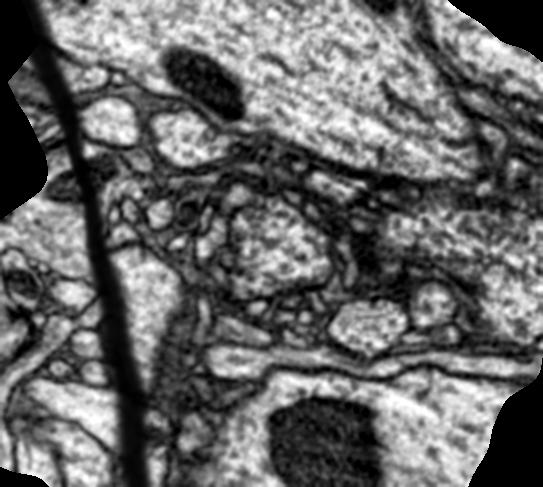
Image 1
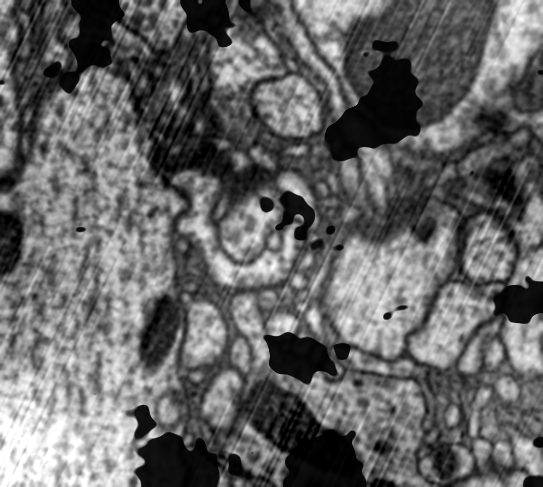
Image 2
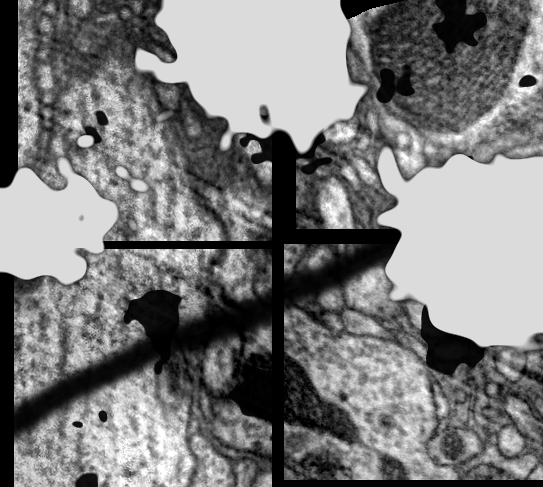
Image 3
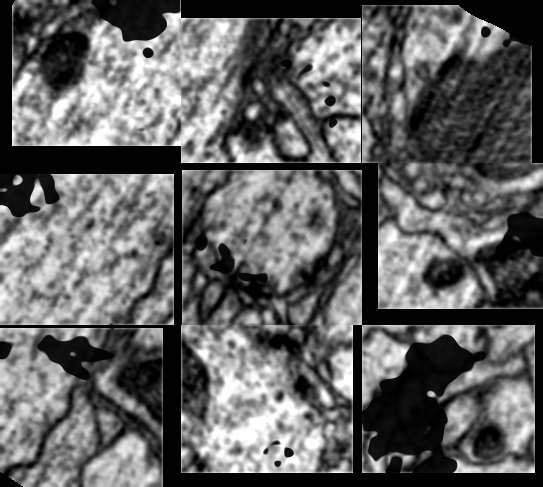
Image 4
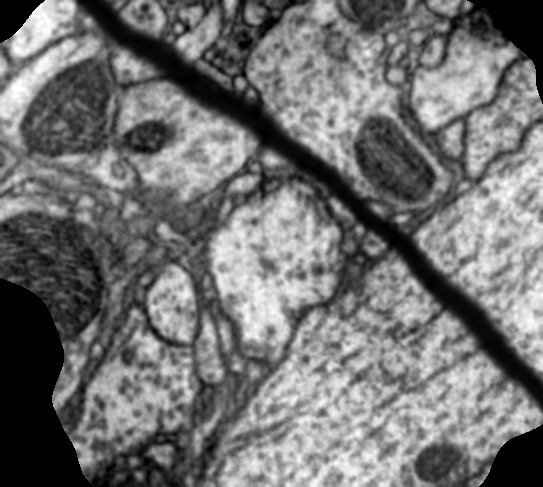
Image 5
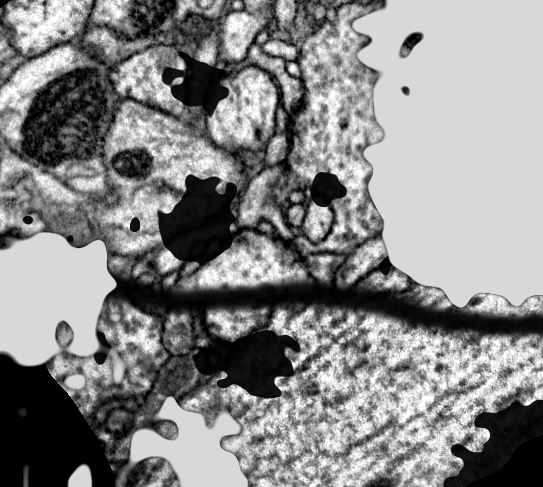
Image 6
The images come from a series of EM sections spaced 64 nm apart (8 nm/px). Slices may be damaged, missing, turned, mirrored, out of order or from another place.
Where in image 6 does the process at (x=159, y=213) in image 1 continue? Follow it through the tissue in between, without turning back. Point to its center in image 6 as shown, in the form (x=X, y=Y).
(x=319, y=216)

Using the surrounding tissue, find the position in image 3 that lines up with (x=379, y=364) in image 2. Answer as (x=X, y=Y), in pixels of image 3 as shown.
(x=380, y=332)

